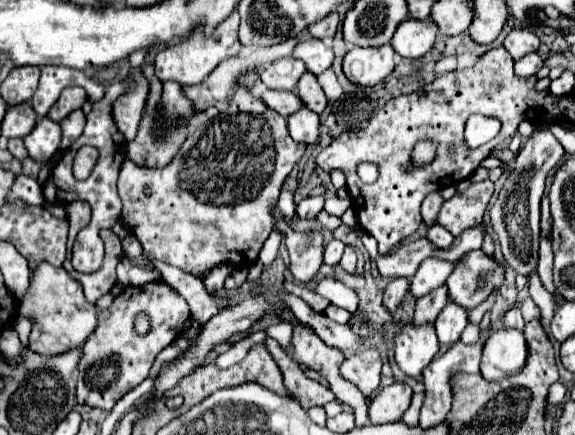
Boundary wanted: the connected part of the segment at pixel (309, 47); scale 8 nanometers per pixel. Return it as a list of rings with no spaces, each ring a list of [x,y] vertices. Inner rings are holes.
[[[308,38],[308,40],[298,42],[292,56],[302,60],[306,64],[306,70],[312,74],[320,74],[322,70],[330,68],[330,64],[334,60],[332,48],[318,38]]]

